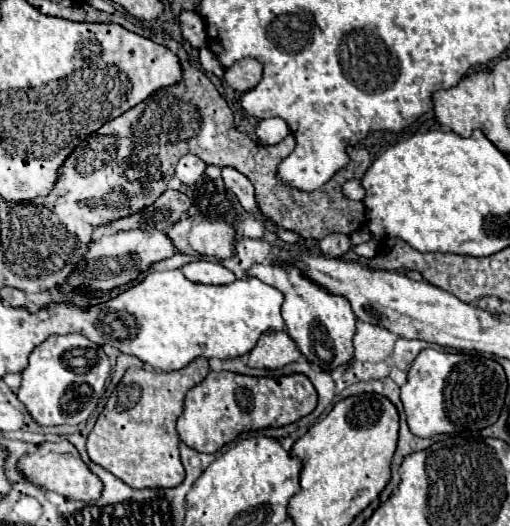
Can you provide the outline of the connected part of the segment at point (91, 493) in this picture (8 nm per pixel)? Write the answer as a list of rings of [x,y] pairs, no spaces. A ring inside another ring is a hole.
[[[63,439],[61,443],[43,443],[37,447],[35,453],[23,455],[17,461],[17,469],[19,475],[27,481],[31,481],[33,485],[39,485],[41,489],[49,489],[55,491],[67,499],[79,499],[79,501],[95,501],[99,499],[103,485],[101,481],[87,469],[87,465],[81,461],[77,449]]]

